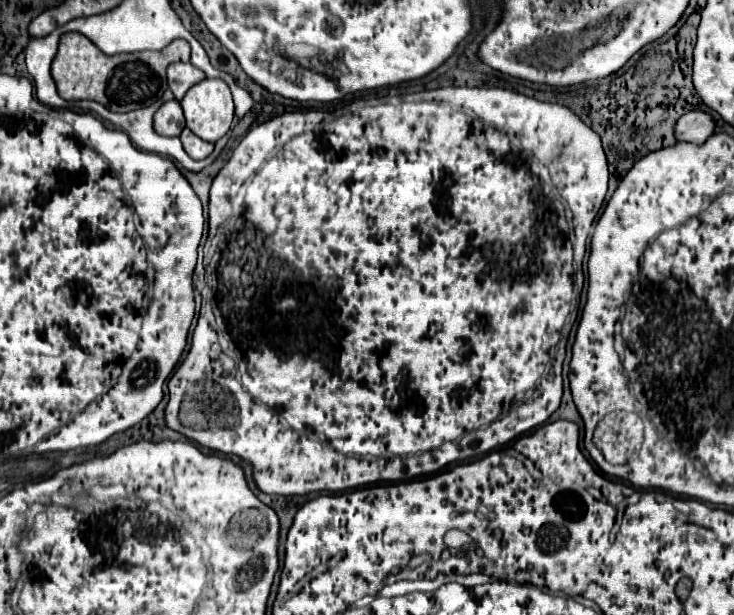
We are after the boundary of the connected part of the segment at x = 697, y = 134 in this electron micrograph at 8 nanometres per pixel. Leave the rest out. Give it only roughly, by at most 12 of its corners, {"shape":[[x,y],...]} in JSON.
{"shape":[[692,111],[676,121],[678,141],[700,145],[714,131],[712,117]]}

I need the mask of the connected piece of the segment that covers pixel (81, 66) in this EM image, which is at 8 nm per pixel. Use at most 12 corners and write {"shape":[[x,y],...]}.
{"shape":[[64,33],[52,77],[66,101],[110,111],[148,107],[168,89],[166,67],[190,61],[174,39],[162,51],[104,55]]}

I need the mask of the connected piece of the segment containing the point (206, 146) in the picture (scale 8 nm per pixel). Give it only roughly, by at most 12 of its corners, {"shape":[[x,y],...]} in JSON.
{"shape":[[184,129],[180,141],[192,159],[204,159],[214,145]]}

